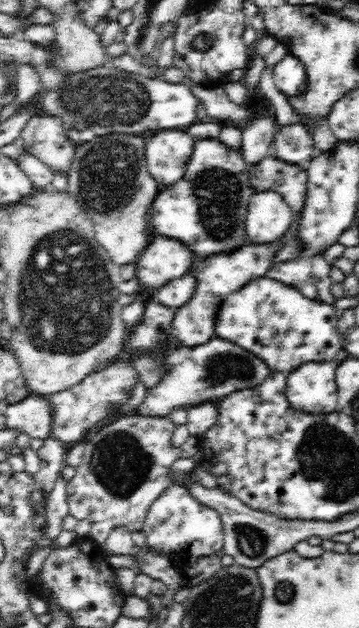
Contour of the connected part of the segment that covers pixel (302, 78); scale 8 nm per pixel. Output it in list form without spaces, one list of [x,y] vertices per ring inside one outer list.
[[[287,53],[273,69],[275,86],[285,95],[303,93],[307,84],[306,70],[300,59]]]

